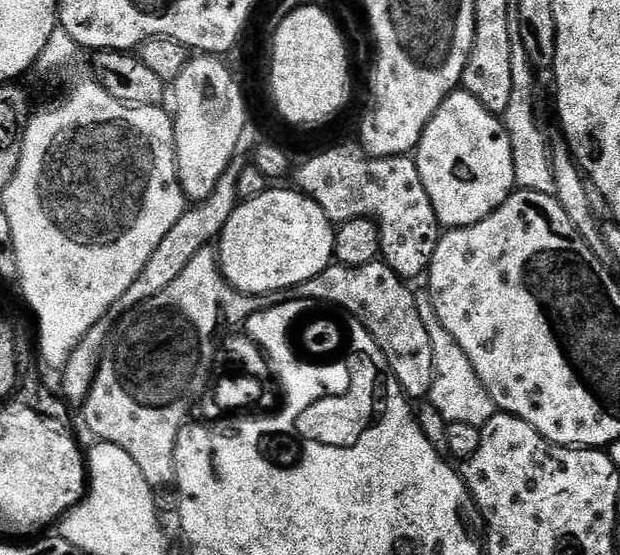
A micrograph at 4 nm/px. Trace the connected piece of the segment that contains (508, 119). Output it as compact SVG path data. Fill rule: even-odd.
M515 65L512 69L512 95L508 97L508 107L500 116L508 133L508 141L512 141L512 165L514 166L514 182L523 191L535 191L545 195L554 194L554 170L550 165L550 143L538 124L538 111L534 108L534 91L530 86L534 83L535 72L526 65Z

